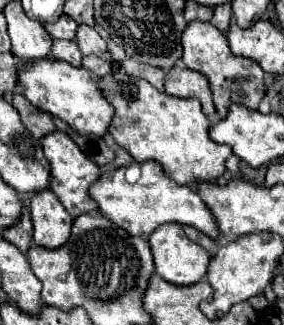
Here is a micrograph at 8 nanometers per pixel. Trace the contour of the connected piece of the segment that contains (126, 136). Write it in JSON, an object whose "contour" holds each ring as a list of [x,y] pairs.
{"contour":[[[124,71],[96,77],[96,85],[114,107],[108,129],[110,137],[126,149],[136,163],[152,159],[164,167],[166,177],[182,185],[216,181],[224,173],[224,161],[230,157],[232,149],[218,145],[208,137],[210,121],[202,113],[198,99],[170,97],[168,93],[154,89],[146,79],[130,77]]]}

